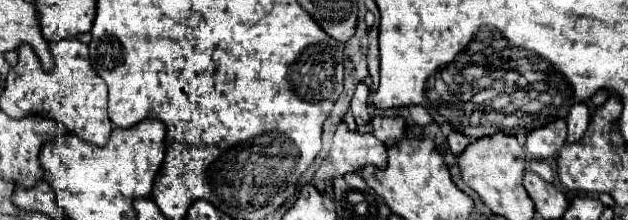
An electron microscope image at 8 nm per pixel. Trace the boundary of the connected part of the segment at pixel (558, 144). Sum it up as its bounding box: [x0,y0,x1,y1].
[526,124,566,160]

